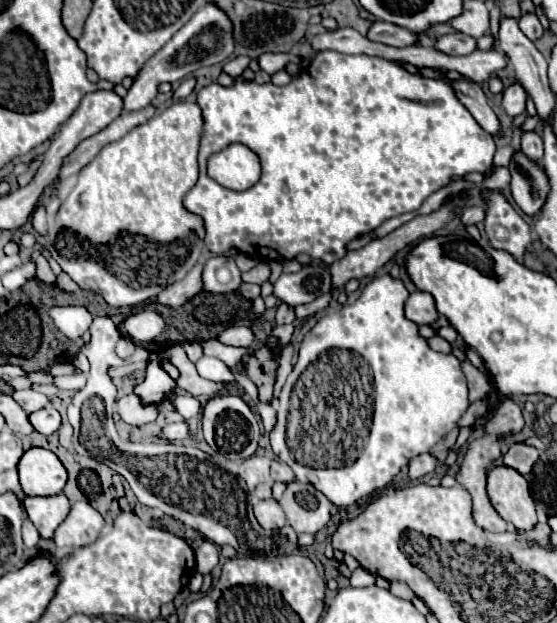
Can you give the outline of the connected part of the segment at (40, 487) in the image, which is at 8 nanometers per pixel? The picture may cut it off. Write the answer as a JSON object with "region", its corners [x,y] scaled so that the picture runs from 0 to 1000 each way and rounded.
{"region":[[[56,719],[34,742],[34,770],[48,796],[99,796],[120,777],[120,754],[95,726]]]}

